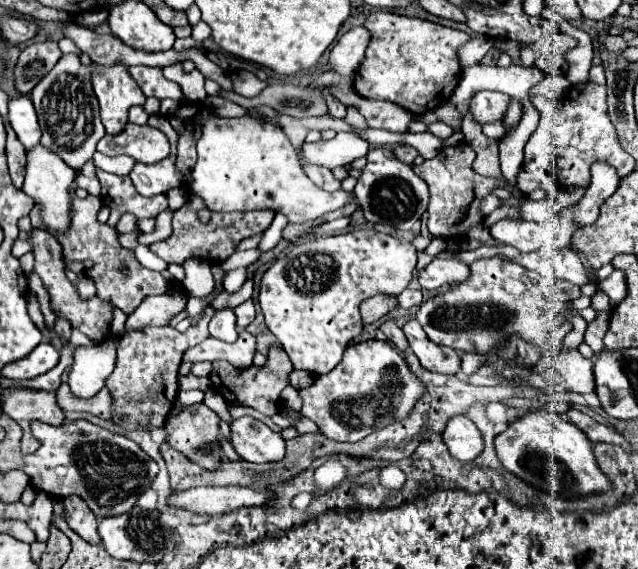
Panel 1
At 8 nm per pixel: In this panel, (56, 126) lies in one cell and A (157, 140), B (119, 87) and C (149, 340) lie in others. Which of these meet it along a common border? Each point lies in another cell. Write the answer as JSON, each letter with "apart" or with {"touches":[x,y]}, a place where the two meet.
{"A":{"touches":[98,142]},"B":{"touches":[97,100]},"C":"apart"}

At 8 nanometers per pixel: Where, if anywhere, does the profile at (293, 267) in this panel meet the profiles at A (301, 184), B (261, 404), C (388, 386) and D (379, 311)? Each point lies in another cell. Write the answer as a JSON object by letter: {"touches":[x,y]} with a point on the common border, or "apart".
{"A":"apart","B":{"touches":[286,354]},"C":{"touches":[337,364]},"D":{"touches":[370,297]}}

